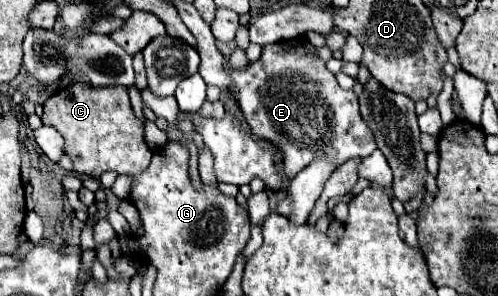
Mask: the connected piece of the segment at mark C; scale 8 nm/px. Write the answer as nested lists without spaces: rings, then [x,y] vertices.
[[[71,84],[69,88],[53,94],[45,102],[45,112],[41,116],[45,126],[53,126],[63,138],[65,138],[65,154],[71,156],[75,172],[87,174],[91,178],[99,178],[107,170],[115,170],[117,174],[141,174],[147,170],[153,152],[147,148],[145,138],[143,138],[143,124],[141,120],[135,118],[131,104],[129,104],[129,94],[125,86],[115,86],[115,88],[93,88],[87,84]]]

